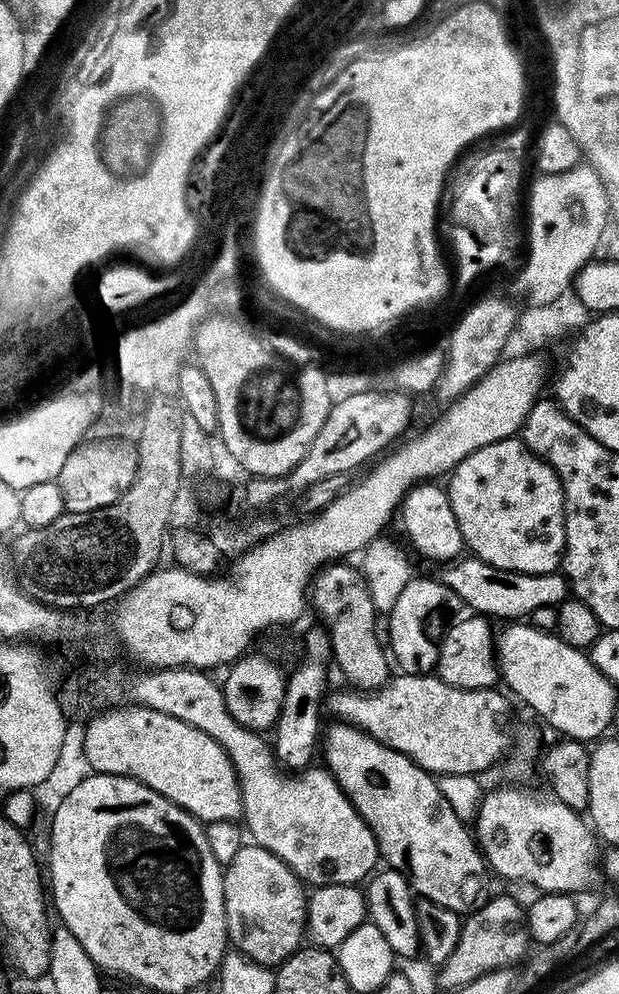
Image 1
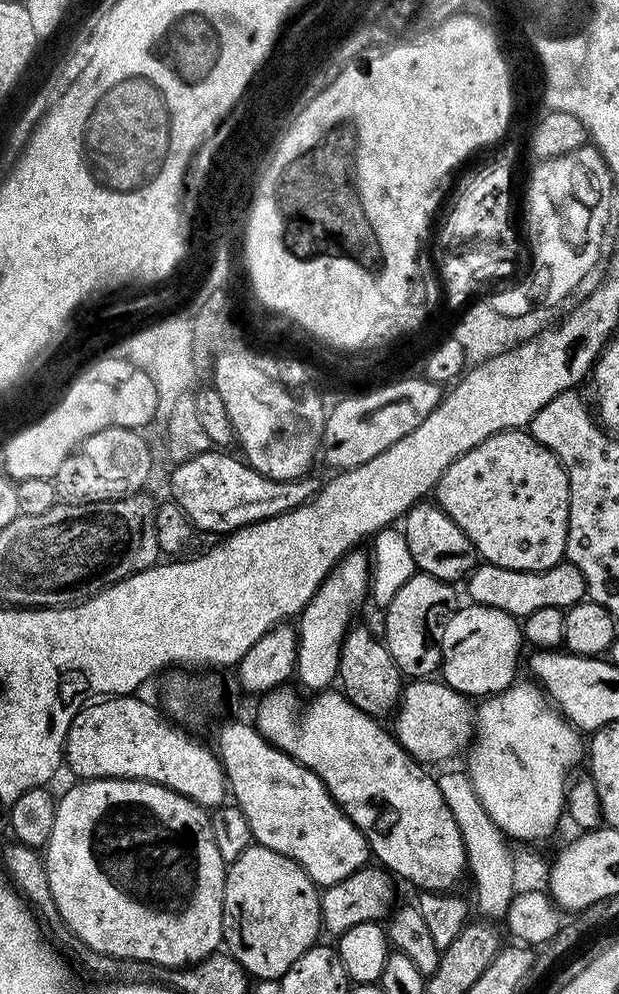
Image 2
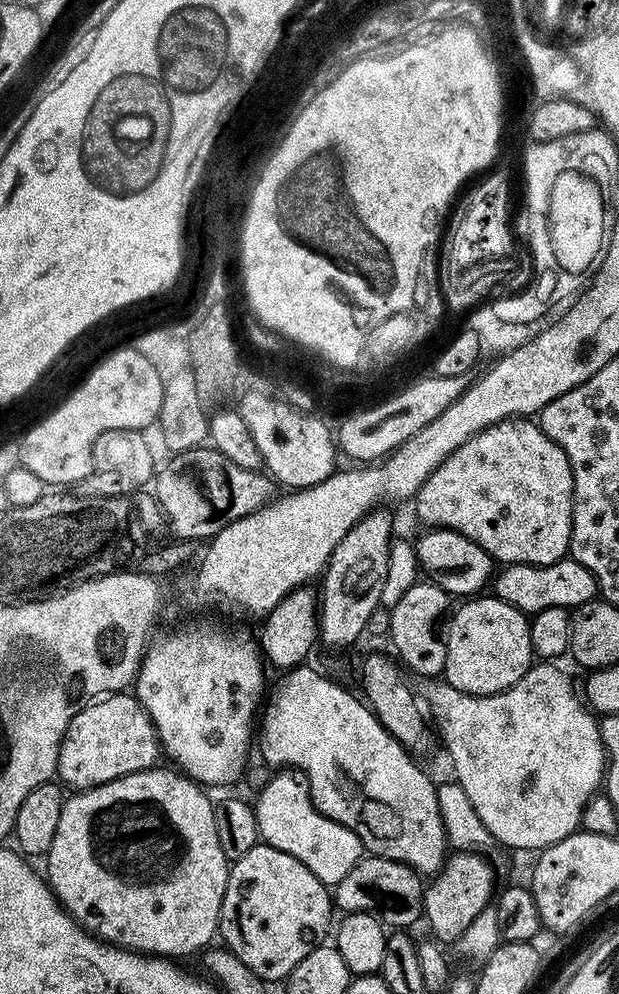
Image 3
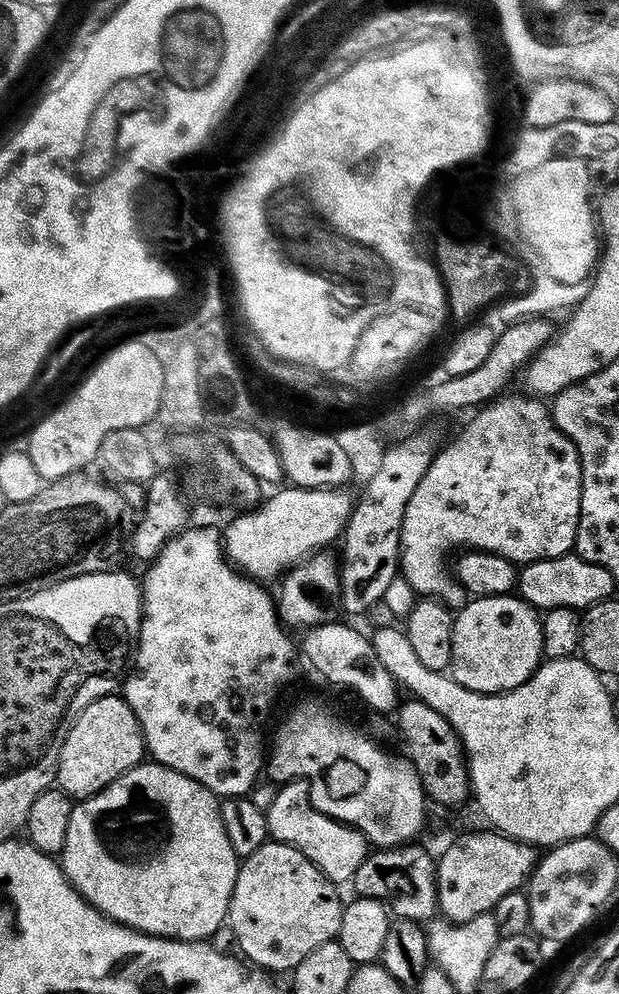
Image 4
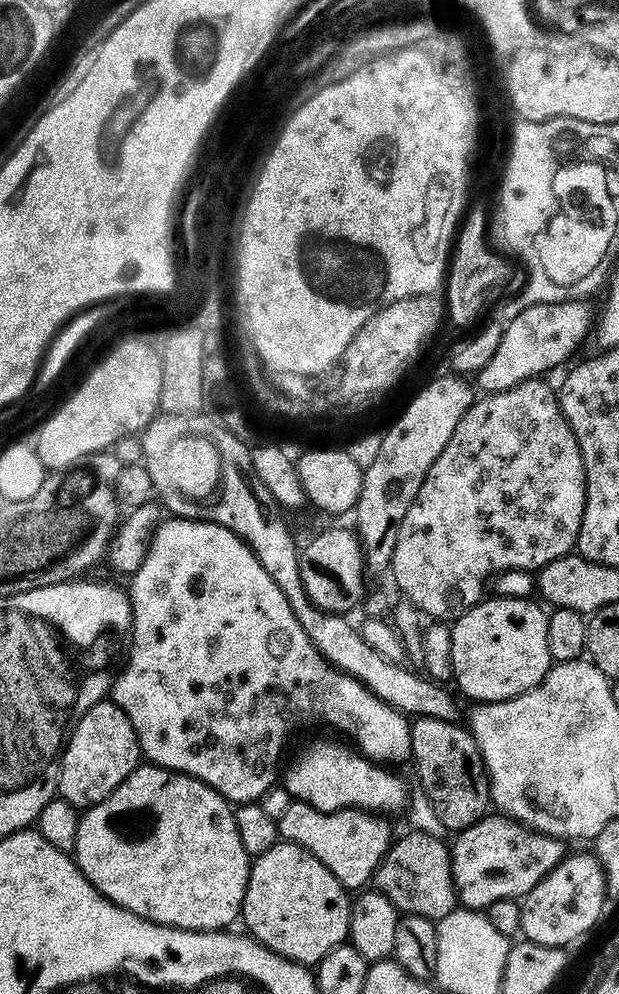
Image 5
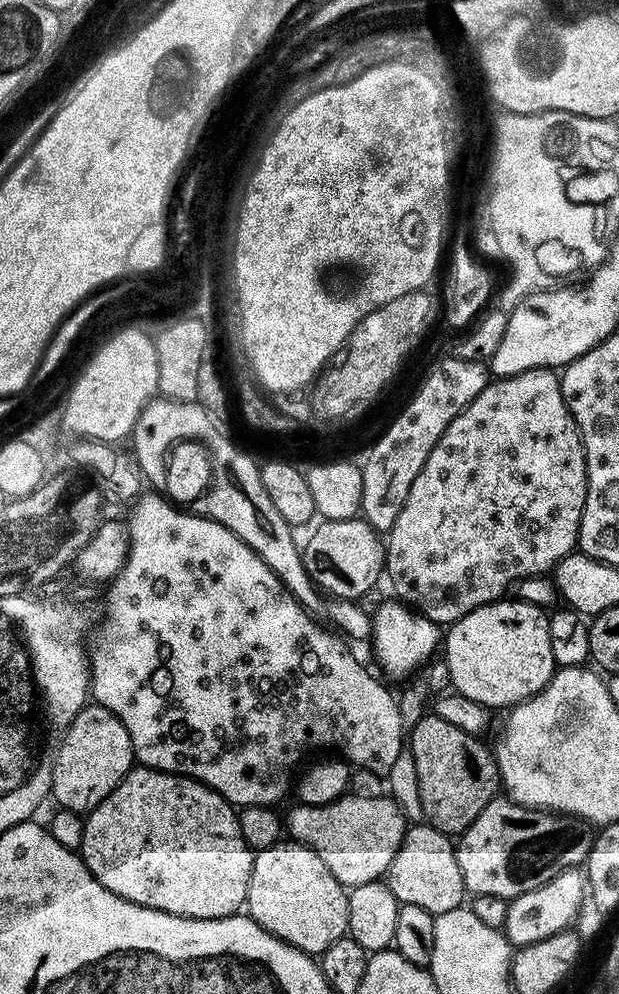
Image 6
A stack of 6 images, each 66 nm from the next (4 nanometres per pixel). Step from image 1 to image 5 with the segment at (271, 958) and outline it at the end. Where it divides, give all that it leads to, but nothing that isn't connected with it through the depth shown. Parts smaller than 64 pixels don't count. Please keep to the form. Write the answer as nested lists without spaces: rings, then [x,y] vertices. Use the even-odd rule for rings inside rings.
[[[278,842],[273,848],[266,850],[266,854],[251,861],[240,916],[242,924],[244,920],[243,927],[247,935],[256,937],[256,941],[265,944],[271,952],[277,952],[297,964],[319,965],[324,956],[330,954],[330,950],[348,940],[351,913],[349,889],[340,884],[338,878],[334,878],[334,874],[330,874],[330,870],[326,870],[326,866],[322,866],[322,862],[318,862],[318,858],[314,858],[314,854],[310,854],[310,850],[300,844]]]

